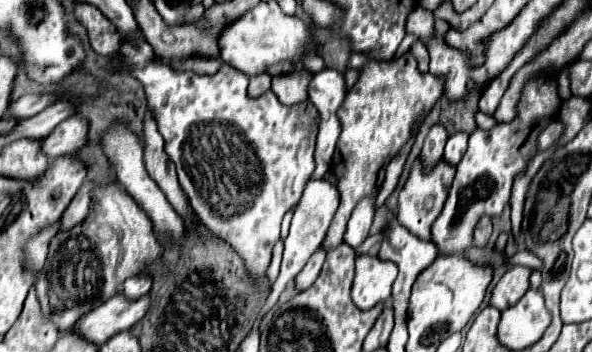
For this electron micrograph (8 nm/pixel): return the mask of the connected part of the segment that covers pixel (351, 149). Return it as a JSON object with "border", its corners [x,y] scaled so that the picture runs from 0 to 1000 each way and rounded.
{"border":[[[684,153],[664,176],[644,182],[637,170],[620,176],[610,193],[603,239],[590,256],[579,301],[569,313],[576,347],[576,386],[563,443],[563,494],[569,500],[569,534],[576,545],[573,597],[546,682],[546,710],[579,693],[586,625],[596,591],[613,563],[633,563],[650,517],[650,477],[694,398],[698,364],[715,324],[728,318],[745,261],[752,256],[748,222],[728,205],[711,210],[698,153]]]}

